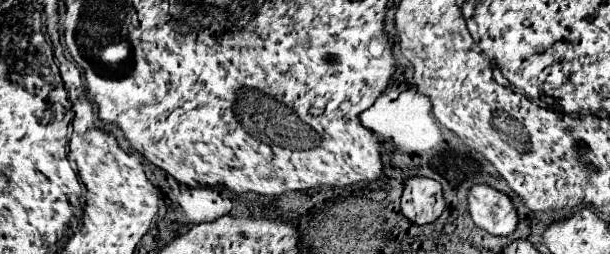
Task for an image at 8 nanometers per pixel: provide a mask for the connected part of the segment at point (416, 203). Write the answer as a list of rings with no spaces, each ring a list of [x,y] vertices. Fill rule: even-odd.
[[[413,177],[405,183],[401,213],[415,225],[433,223],[445,209],[441,185],[433,179]]]

